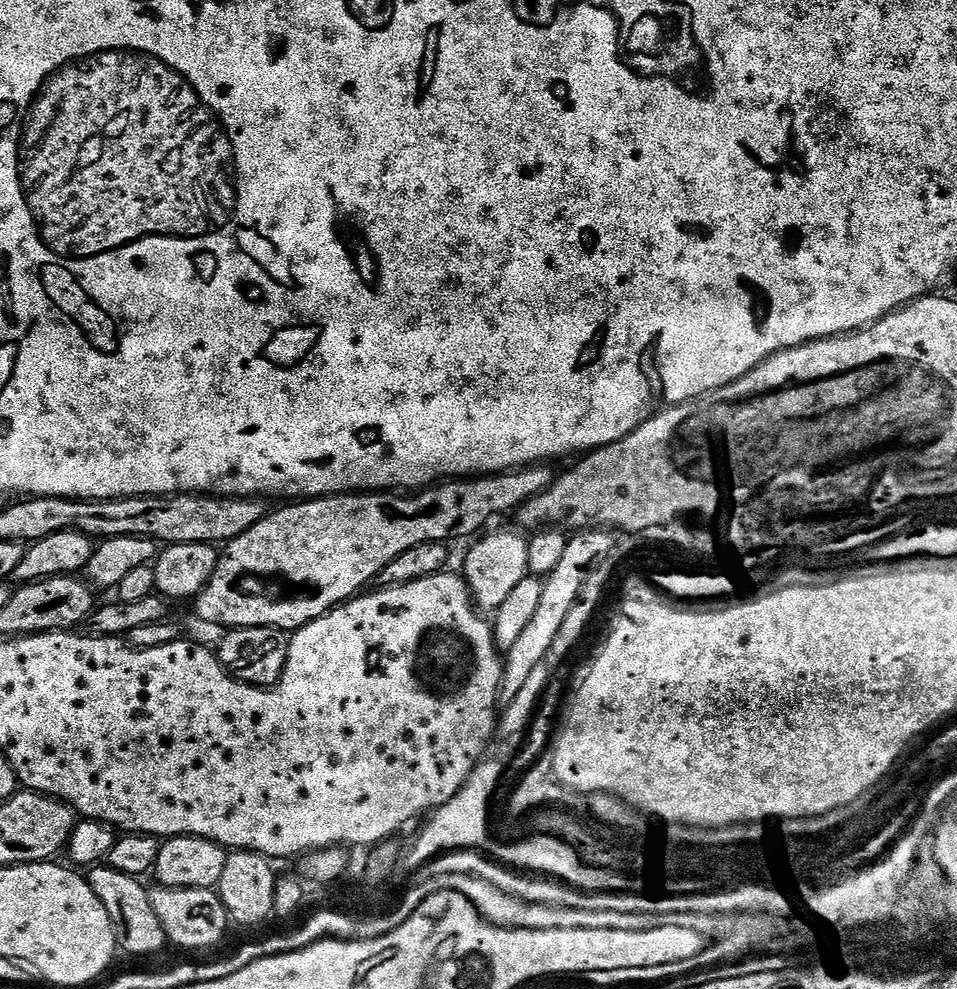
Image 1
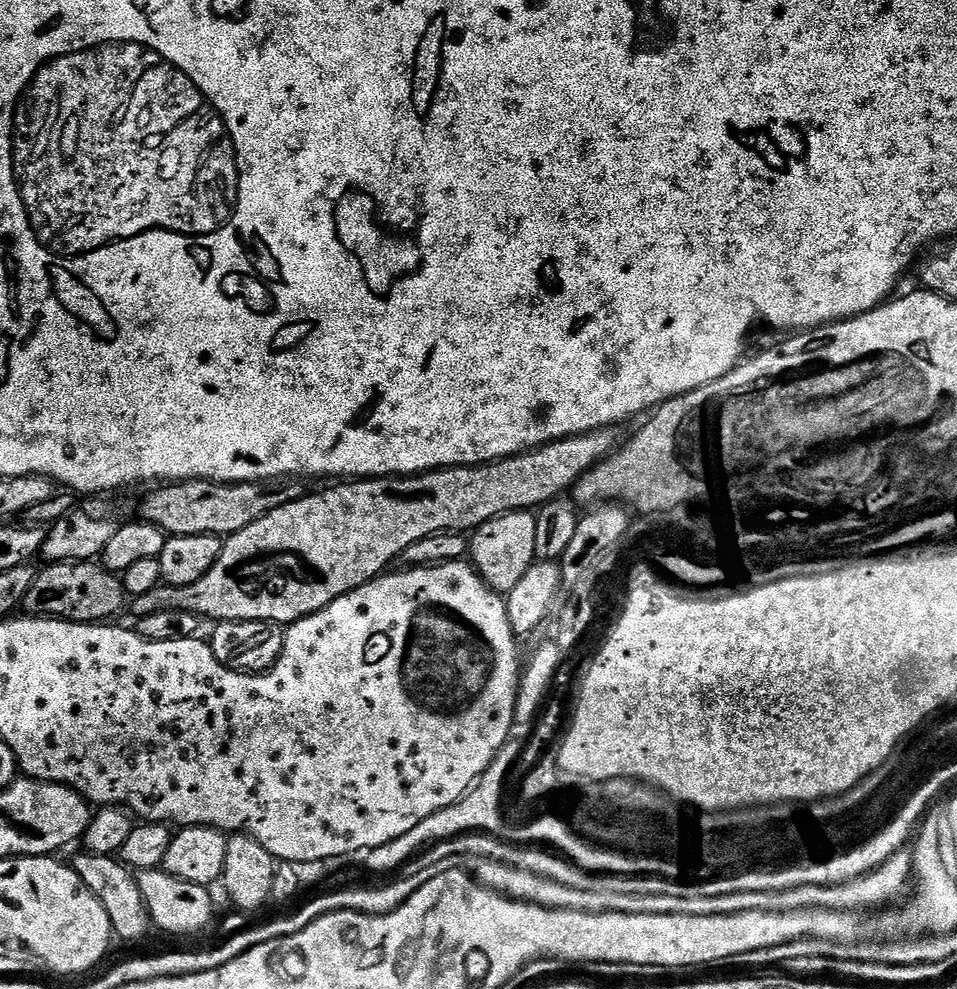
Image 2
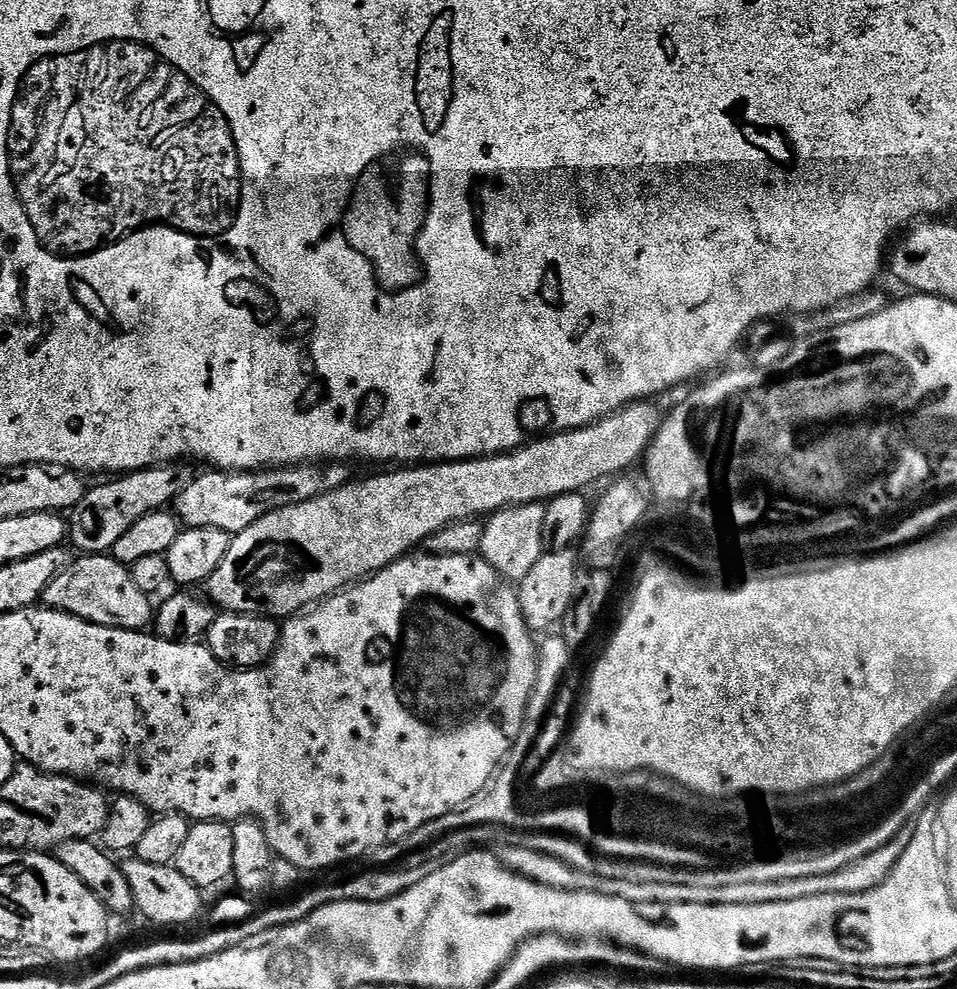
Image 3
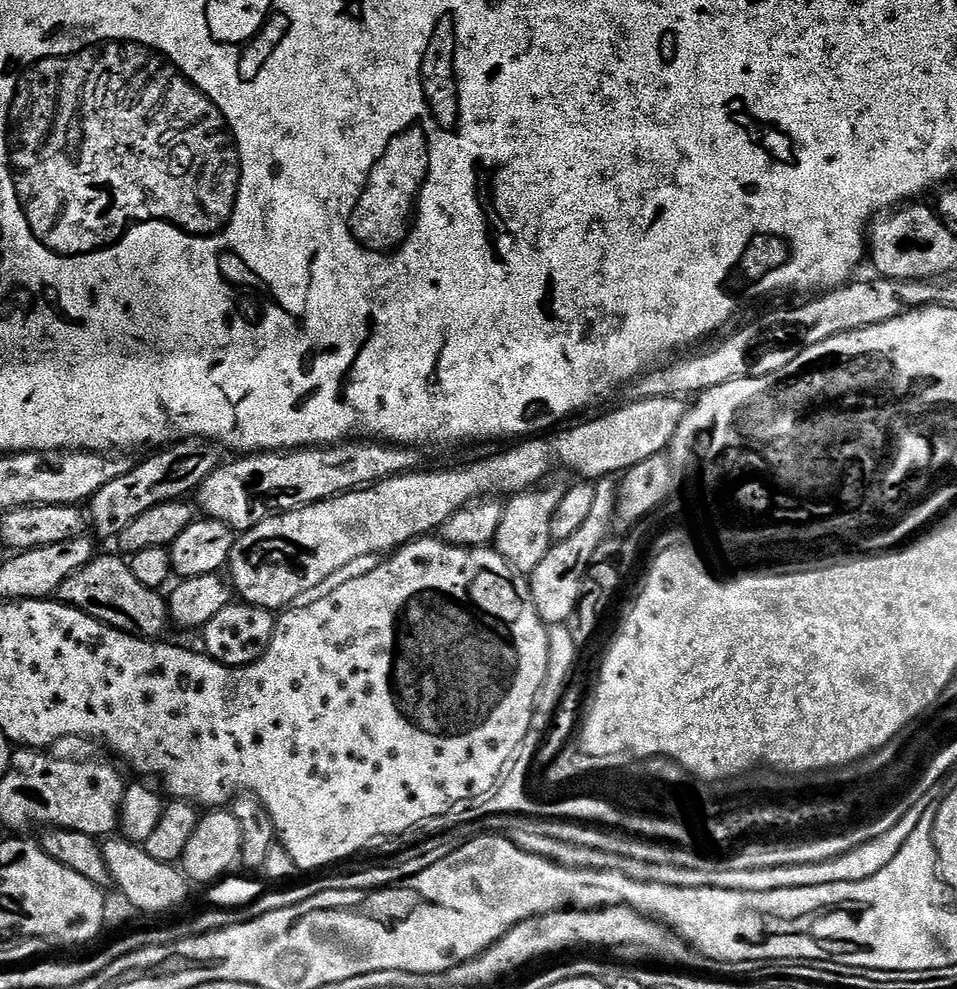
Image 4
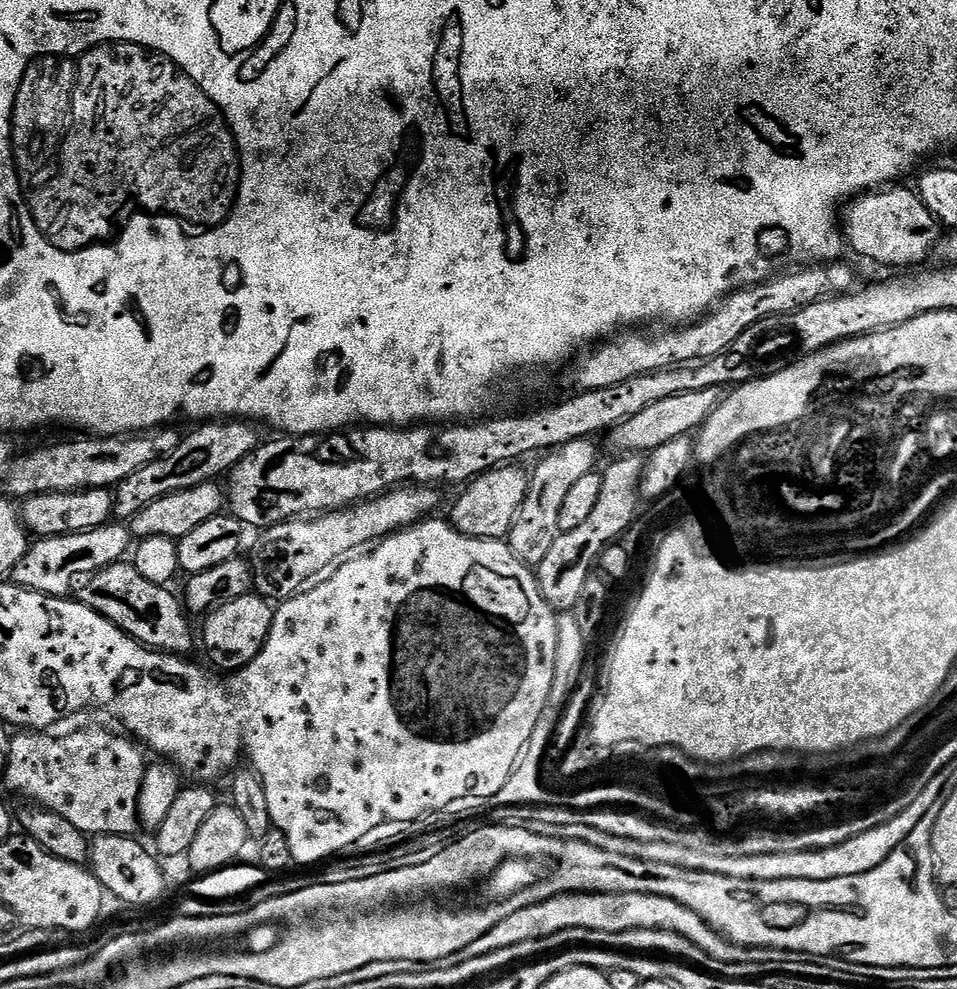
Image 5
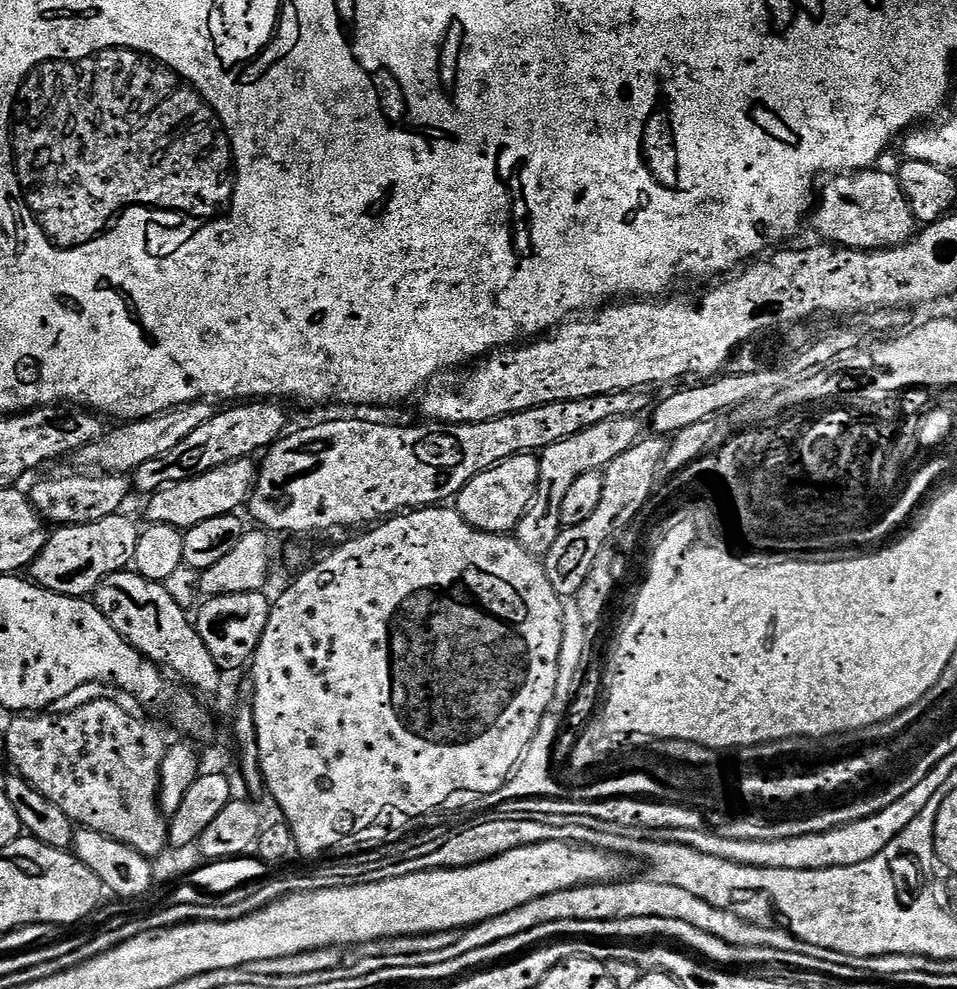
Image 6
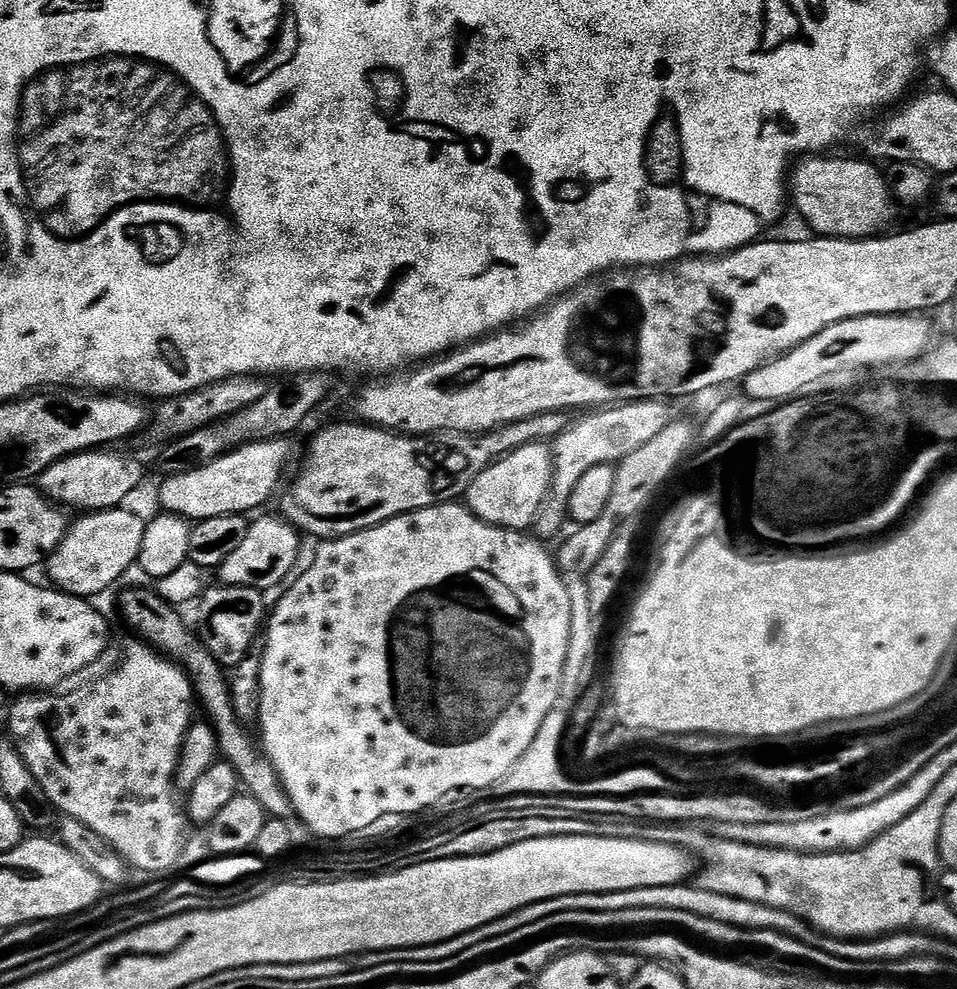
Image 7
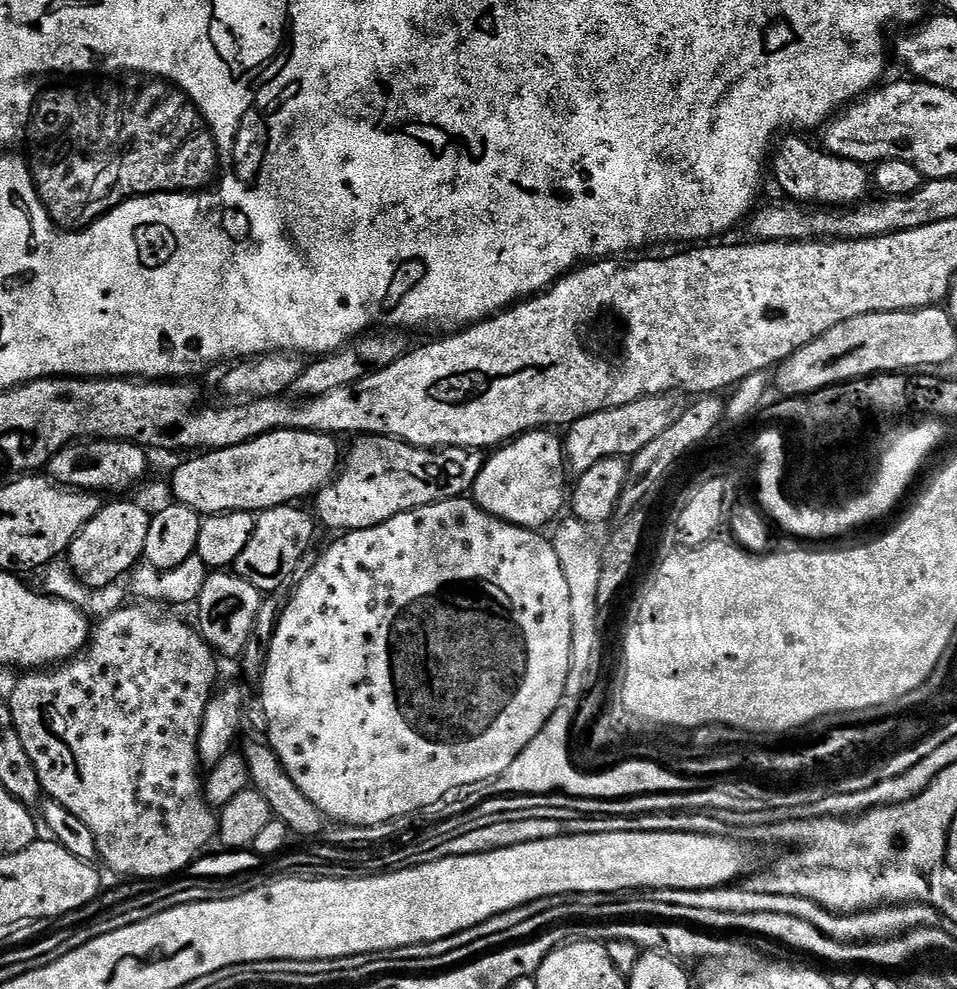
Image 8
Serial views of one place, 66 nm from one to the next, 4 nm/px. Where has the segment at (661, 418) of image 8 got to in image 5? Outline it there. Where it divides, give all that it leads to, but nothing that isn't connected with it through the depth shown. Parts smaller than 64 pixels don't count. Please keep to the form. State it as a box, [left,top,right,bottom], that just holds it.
[506,439,597,566]

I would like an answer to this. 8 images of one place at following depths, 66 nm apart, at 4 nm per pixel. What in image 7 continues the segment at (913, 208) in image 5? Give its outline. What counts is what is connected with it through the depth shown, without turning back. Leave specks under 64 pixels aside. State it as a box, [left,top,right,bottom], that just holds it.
[790,154,894,240]

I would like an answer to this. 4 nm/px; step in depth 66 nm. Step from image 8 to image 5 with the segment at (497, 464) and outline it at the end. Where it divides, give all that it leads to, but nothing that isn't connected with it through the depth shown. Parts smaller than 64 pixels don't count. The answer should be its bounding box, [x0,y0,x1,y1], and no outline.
[450,466,530,540]

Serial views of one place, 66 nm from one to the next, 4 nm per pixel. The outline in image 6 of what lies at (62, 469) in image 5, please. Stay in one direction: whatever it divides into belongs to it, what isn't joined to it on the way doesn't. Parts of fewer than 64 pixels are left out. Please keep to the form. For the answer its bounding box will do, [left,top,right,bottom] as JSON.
[74,399,218,474]

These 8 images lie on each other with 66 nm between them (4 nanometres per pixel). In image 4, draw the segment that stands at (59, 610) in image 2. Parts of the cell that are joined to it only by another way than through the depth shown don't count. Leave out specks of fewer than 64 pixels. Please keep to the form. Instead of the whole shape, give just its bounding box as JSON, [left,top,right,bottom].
[59,554,170,637]

